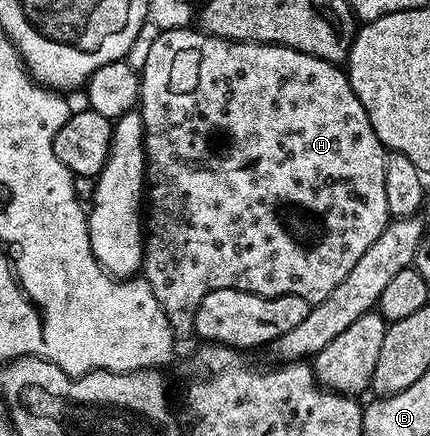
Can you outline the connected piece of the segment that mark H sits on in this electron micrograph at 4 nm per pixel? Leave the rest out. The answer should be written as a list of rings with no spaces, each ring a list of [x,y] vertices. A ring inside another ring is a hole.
[[[197,28],[184,30],[162,30],[141,75],[139,113],[145,125],[145,186],[147,187],[147,217],[143,222],[143,277],[151,284],[151,293],[159,300],[167,324],[171,324],[174,339],[193,338],[195,316],[203,296],[219,288],[250,290],[264,298],[290,294],[303,296],[310,304],[321,302],[355,268],[355,263],[375,240],[384,232],[391,221],[387,208],[387,191],[383,185],[385,171],[385,145],[375,136],[363,104],[349,83],[348,73],[340,65],[324,62],[314,54],[304,54],[290,46],[270,46],[264,42],[232,42],[217,38]]]

